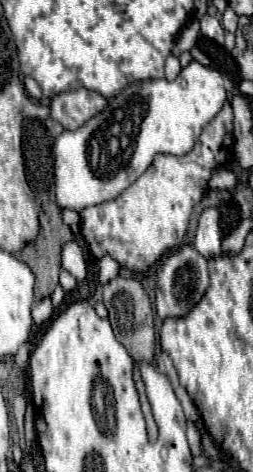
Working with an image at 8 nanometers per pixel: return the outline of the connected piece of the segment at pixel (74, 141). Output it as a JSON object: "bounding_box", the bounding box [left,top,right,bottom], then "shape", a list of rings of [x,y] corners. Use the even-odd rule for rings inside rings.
{"bounding_box":[53,61,225,211],"shape":[[[191,61],[177,76],[177,81],[157,79],[157,81],[141,81],[125,87],[121,95],[109,99],[105,111],[89,119],[83,127],[75,131],[63,131],[53,145],[55,153],[55,193],[57,205],[61,209],[81,211],[91,205],[99,205],[103,201],[115,199],[123,189],[127,189],[139,175],[147,171],[157,153],[165,155],[185,155],[193,149],[197,137],[203,127],[221,111],[225,103],[225,87],[223,77],[217,69],[209,69]]]}

